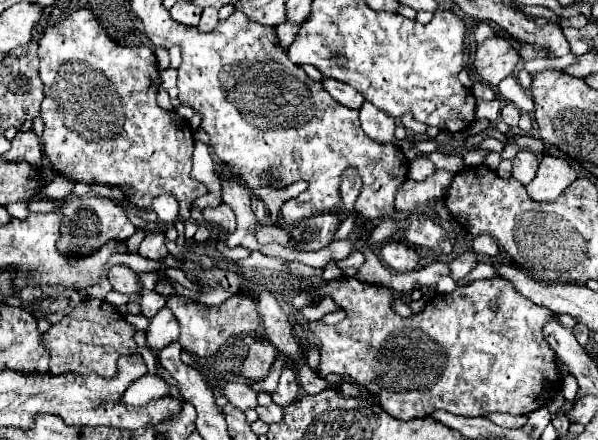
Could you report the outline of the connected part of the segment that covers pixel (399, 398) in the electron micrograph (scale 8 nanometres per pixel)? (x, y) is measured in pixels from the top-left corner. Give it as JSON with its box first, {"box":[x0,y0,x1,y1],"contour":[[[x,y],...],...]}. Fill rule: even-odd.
{"box":[293,277,561,419],"contour":[[[341,277],[319,287],[309,289],[293,299],[295,307],[307,305],[309,299],[331,295],[335,303],[347,311],[347,317],[337,325],[325,325],[311,321],[307,327],[321,343],[319,375],[337,373],[361,385],[375,397],[383,409],[397,419],[427,417],[433,409],[445,409],[453,415],[481,417],[493,411],[527,415],[547,405],[561,389],[561,377],[555,365],[555,353],[543,339],[543,325],[551,317],[551,311],[517,295],[515,287],[505,279],[481,279],[469,285],[457,287],[453,293],[437,293],[421,313],[401,317],[391,311],[391,291],[385,287],[365,285],[353,277]],[[491,299],[499,299],[499,307],[491,307]]]}

